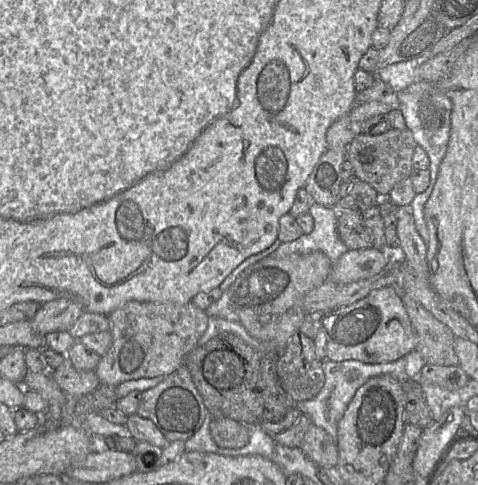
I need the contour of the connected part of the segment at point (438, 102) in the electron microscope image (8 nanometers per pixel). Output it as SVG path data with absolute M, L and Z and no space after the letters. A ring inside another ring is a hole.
M414 82L406 89L397 92L396 98L399 109L404 116L407 128L412 132L416 143L426 151L430 160L429 186L422 193L417 193L410 204L416 229L424 242L428 245L429 231L424 216L424 206L432 193L437 179L439 166L447 151L451 130L452 102L438 88L437 84L432 82Z

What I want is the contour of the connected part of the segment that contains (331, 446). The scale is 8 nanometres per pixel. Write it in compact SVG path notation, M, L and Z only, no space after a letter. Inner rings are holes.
M312 424L299 448L319 467L335 467L338 463L338 445L323 428Z

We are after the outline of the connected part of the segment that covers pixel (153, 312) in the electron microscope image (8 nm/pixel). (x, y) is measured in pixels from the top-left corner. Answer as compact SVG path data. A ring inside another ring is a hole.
M130 301L107 317L112 344L107 353L101 357L94 372L100 383L112 386L118 386L128 380L167 376L173 373L183 364L185 356L198 345L208 326L205 310L196 307L191 301L185 304Z

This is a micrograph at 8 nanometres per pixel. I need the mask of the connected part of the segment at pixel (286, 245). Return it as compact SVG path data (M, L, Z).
M317 203L309 208L308 213L313 217L314 227L308 234L302 234L299 238L281 243L270 254L271 257L284 258L291 254L307 254L315 251L324 253L332 264L338 260L348 247L340 239L337 231L337 209L325 207Z

